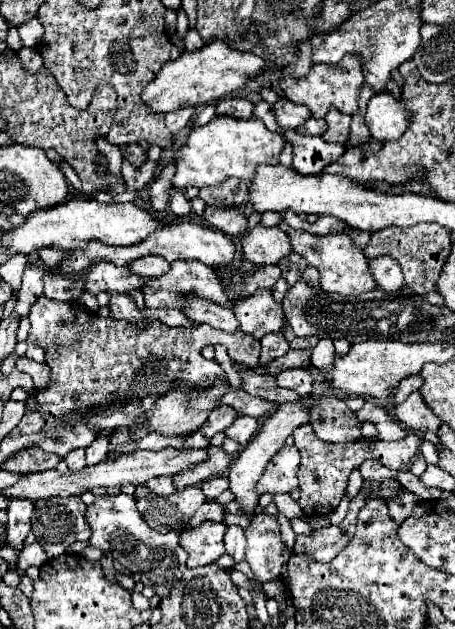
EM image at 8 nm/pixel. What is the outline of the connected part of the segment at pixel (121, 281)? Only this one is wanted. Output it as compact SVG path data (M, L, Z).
M110 262L96 264L90 268L90 276L86 276L86 290L92 294L100 292L120 292L130 294L132 290L142 290L144 278L132 272L128 266L116 266Z

